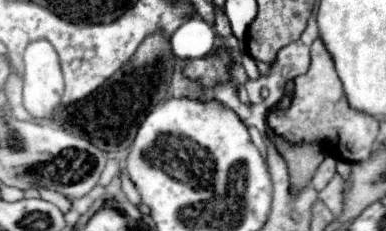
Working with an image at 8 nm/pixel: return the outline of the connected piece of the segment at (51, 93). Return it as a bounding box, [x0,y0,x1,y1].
[23,41,65,119]

